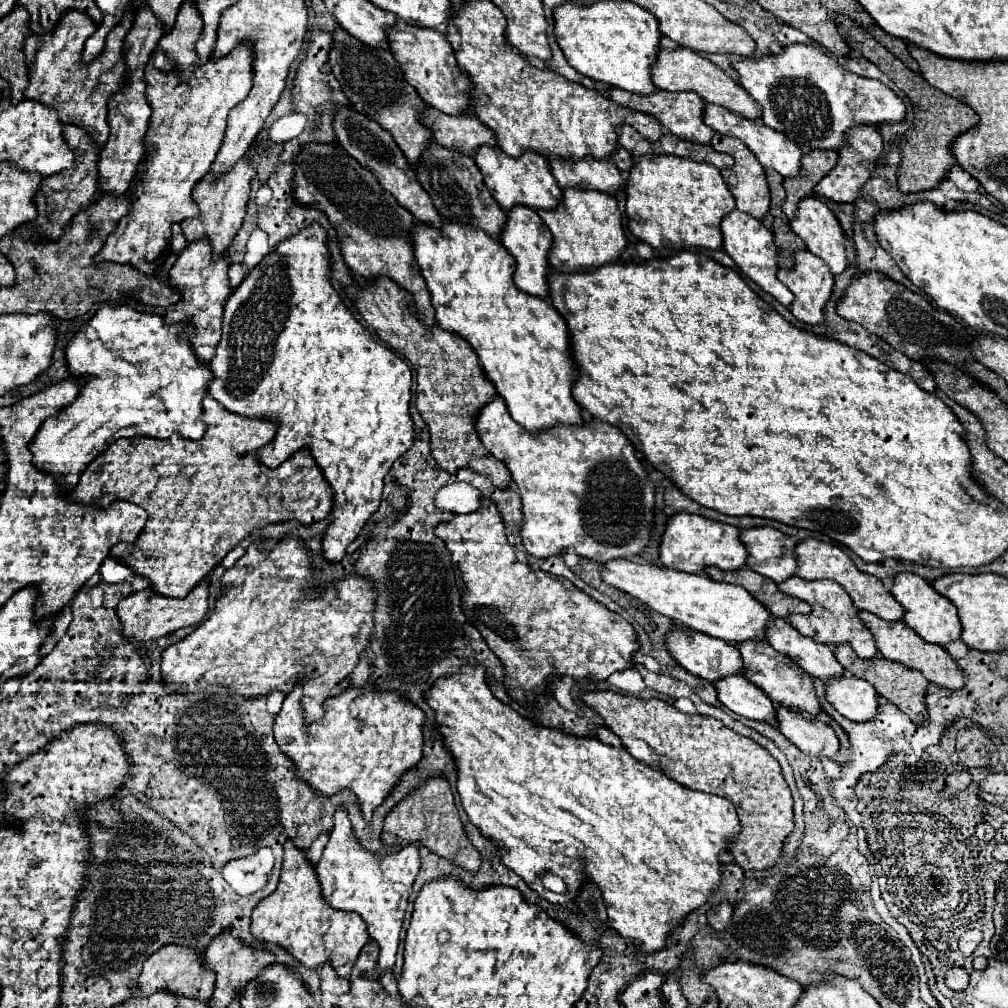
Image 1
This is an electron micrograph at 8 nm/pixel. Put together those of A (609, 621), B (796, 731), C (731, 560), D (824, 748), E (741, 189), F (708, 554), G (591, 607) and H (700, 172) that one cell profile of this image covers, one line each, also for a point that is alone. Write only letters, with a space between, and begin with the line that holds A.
A G
B D
C F
E
H

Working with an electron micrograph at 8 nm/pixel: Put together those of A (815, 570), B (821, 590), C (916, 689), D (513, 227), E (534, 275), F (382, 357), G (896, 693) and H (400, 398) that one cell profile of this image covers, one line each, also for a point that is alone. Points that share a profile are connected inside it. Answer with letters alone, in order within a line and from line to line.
A
B
C G
D E
F H

